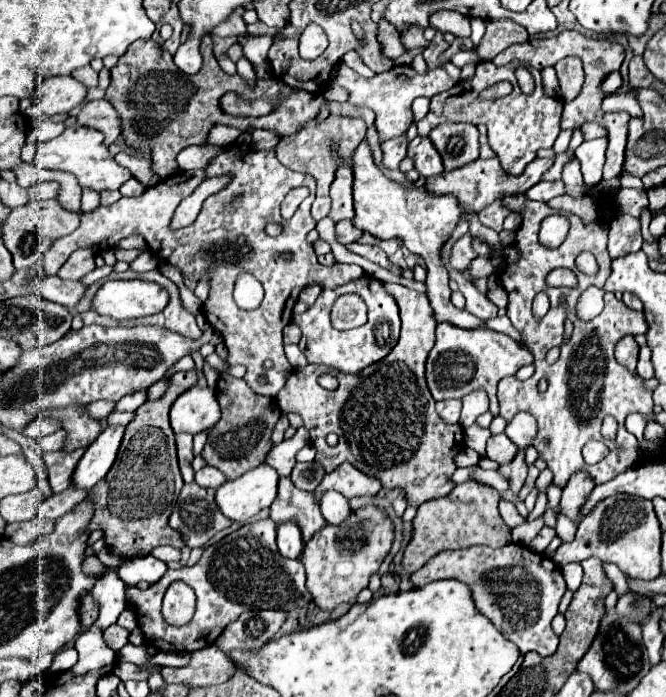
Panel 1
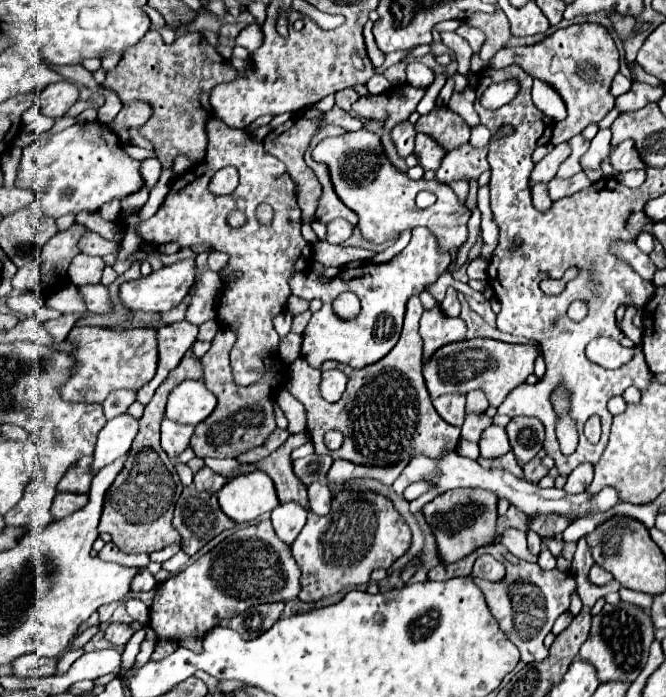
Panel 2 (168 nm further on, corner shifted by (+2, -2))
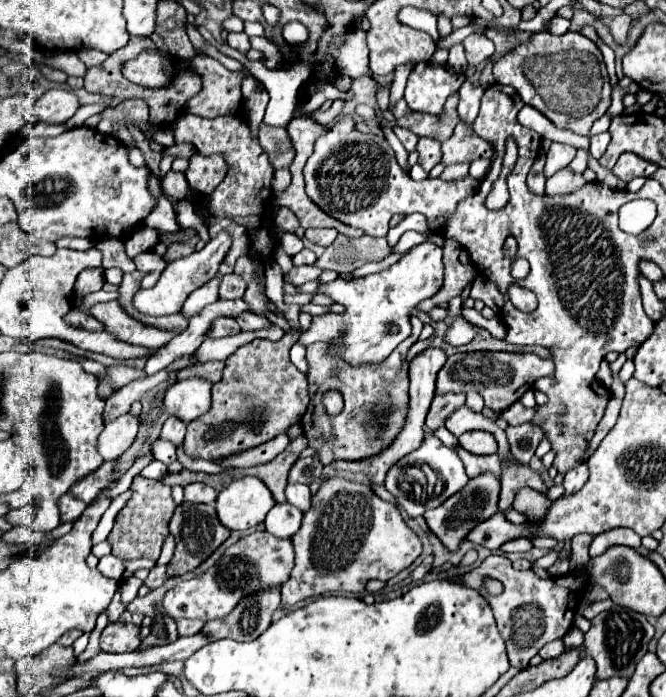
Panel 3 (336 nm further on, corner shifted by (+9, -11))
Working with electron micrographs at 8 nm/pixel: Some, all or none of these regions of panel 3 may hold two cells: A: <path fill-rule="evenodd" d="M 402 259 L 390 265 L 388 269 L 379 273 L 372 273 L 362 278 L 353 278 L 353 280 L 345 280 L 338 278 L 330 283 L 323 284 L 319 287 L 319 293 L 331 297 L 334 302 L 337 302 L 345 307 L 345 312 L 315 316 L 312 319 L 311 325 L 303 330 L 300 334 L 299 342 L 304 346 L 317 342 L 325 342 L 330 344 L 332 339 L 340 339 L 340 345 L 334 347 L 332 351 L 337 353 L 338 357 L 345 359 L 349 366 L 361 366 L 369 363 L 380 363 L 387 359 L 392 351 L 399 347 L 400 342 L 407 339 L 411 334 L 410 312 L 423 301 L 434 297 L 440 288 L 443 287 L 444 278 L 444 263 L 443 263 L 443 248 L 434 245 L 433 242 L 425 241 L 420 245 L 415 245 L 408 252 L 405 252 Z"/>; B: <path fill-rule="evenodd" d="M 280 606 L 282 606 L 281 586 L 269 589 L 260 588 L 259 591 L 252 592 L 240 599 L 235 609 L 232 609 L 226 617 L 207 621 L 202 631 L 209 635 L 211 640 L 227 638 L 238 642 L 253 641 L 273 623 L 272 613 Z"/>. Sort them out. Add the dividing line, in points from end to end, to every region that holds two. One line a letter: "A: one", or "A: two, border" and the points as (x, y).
A: one
B: one

